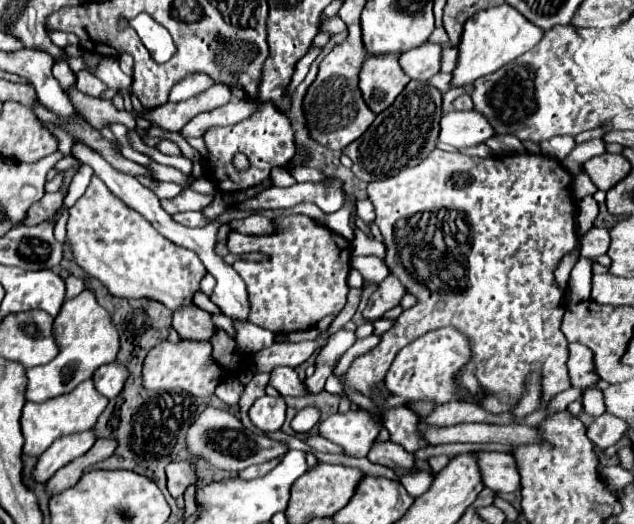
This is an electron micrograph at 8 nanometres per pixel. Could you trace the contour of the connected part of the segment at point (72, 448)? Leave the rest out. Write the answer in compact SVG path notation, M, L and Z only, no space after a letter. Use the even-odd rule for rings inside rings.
M93 430L75 432L75 434L69 434L69 436L55 440L49 446L49 450L43 456L39 456L39 462L33 472L35 480L47 482L63 464L69 464L75 458L79 458L81 454L85 454L95 444L95 440L97 440L97 436Z

